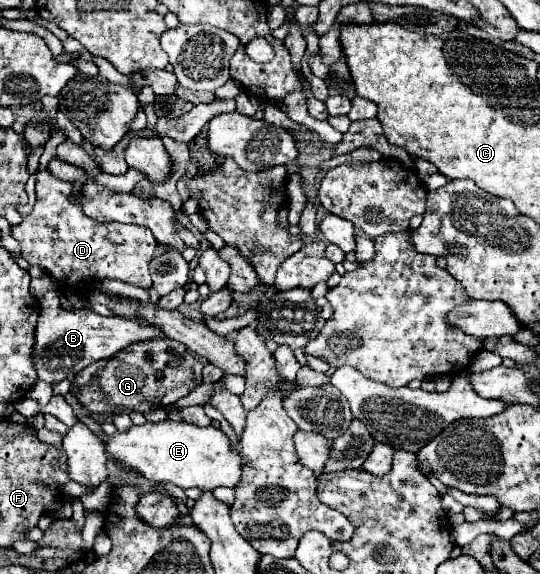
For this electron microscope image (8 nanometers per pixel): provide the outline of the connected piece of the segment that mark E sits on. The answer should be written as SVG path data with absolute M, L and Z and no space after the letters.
M164 419L160 423L146 421L140 427L132 425L128 433L116 433L114 437L102 435L102 441L116 461L156 483L170 481L182 489L198 487L202 491L212 491L220 485L236 487L242 479L242 453L230 445L230 439L222 429L212 425L194 427L192 423L172 419Z

